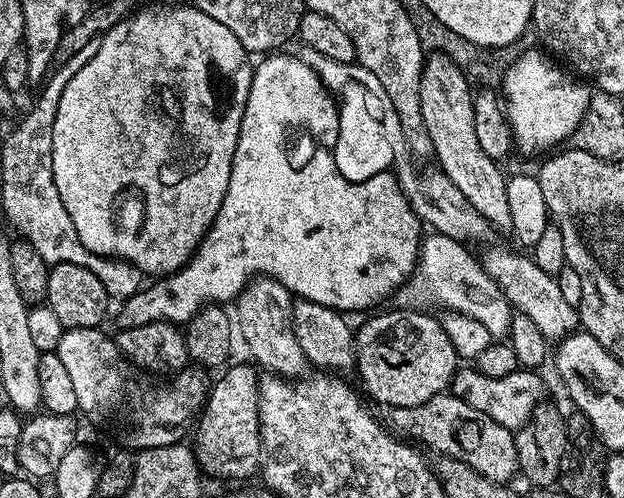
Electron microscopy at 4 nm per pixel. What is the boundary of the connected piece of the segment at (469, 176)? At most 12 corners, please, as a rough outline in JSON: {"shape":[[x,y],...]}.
{"shape":[[453,57],[420,75],[439,171],[493,229],[511,229],[506,172],[474,131],[474,88]]}

